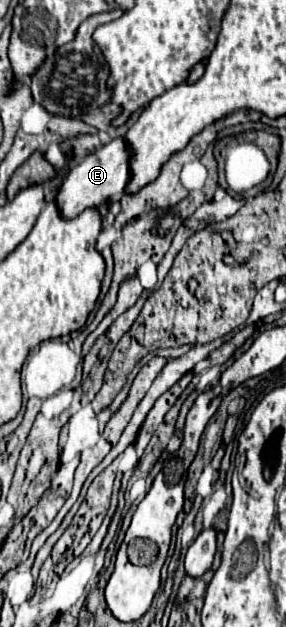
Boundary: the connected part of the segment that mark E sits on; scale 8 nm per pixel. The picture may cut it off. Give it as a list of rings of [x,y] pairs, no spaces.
[[[116,137],[108,145],[102,145],[94,153],[88,153],[72,167],[70,175],[64,179],[58,191],[58,207],[62,207],[62,215],[74,217],[82,213],[86,207],[102,205],[110,197],[114,201],[120,199],[128,181],[130,181],[130,149],[124,137]]]

